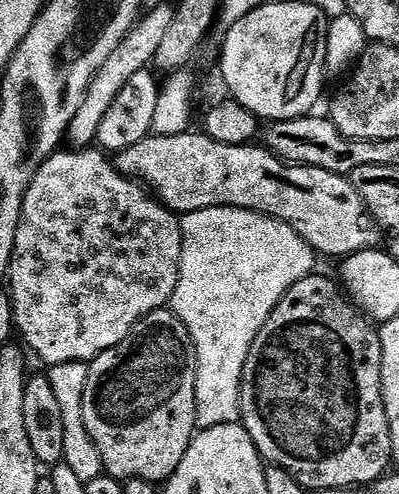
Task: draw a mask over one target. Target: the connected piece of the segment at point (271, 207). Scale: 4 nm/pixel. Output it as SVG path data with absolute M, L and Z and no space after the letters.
M188 130L168 136L149 135L141 142L114 153L115 168L122 176L128 176L130 180L150 189L155 199L164 204L170 212L186 214L206 208L244 208L250 212L259 212L262 216L271 216L274 220L290 226L320 257L346 258L364 252L367 248L380 247L381 229L367 208L367 203L348 177L321 170L317 166L283 160L265 146L254 148L256 145L251 142L226 145L214 141L203 130L195 131Z

